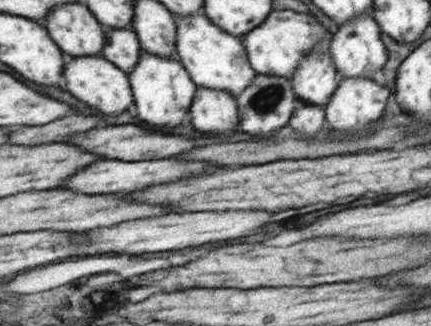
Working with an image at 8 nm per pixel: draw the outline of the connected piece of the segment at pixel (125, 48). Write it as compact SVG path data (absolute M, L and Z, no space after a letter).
M124 28L108 29L108 42L103 46L102 56L110 59L127 74L134 72L142 56L142 44L134 30Z

